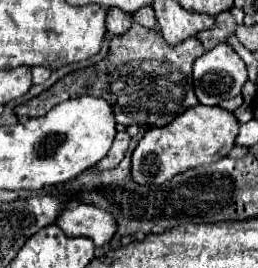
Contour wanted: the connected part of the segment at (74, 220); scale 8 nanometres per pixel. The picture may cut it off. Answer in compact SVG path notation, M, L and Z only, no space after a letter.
M79 203L73 209L65 209L65 213L59 215L57 225L69 237L87 237L97 247L107 245L117 233L117 225L111 213L83 203Z

